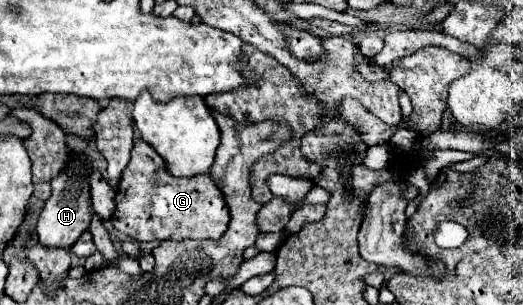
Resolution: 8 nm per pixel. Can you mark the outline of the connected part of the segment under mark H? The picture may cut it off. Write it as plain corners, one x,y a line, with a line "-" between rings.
72,150
66,168
52,180
52,196
46,200
44,210
36,224
38,240
44,242
44,246
70,248
78,240
78,236
90,226
94,212
90,202
90,184
88,184
90,172
92,172
92,162

